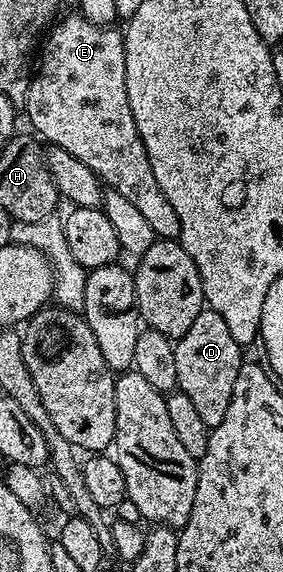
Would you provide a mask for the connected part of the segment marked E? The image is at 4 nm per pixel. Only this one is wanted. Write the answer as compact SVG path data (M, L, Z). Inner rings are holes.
M82 16L75 17L61 17L43 39L42 53L32 75L26 103L28 122L33 126L31 129L45 143L62 148L70 152L70 156L82 160L82 164L86 164L86 168L90 168L90 172L94 172L107 189L130 200L130 204L142 212L143 219L150 224L157 239L179 239L178 212L170 208L170 200L166 200L162 188L158 188L158 180L154 180L142 136L138 136L138 128L134 124L134 112L130 112L130 100L126 96L123 33L112 26L99 26Z

